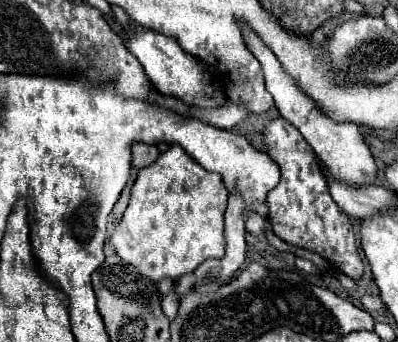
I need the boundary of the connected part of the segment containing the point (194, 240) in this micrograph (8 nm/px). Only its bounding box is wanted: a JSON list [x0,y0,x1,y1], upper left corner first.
[108,145,228,281]

